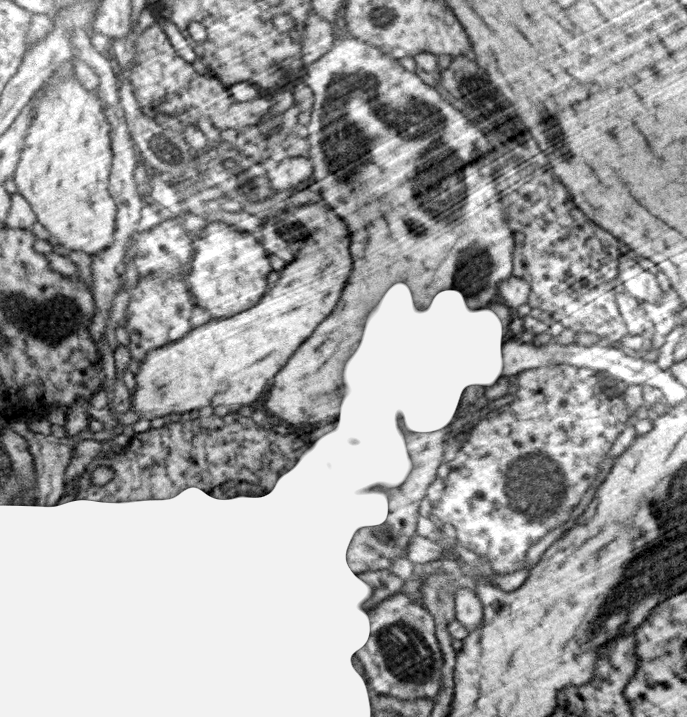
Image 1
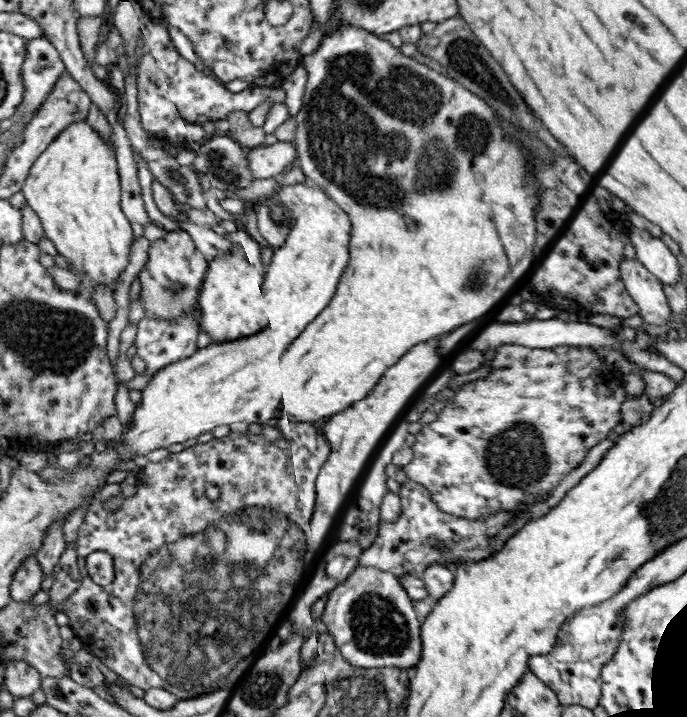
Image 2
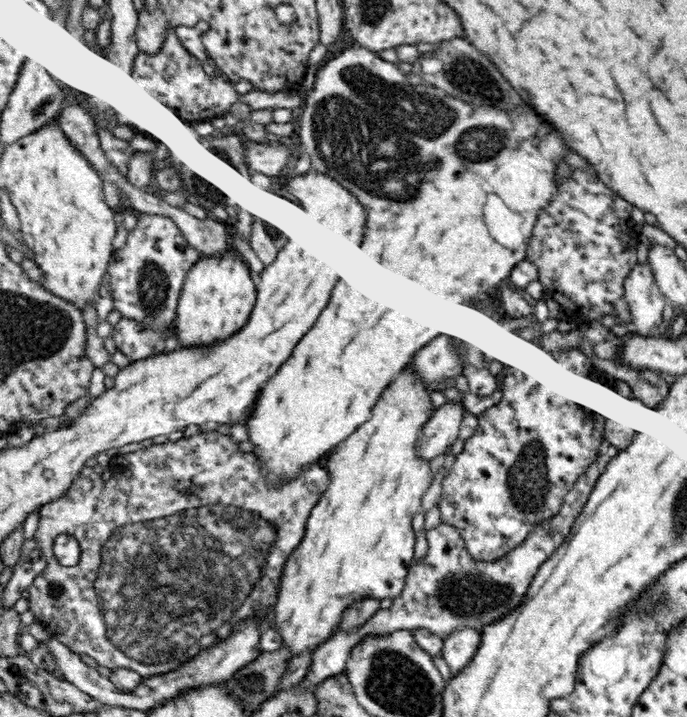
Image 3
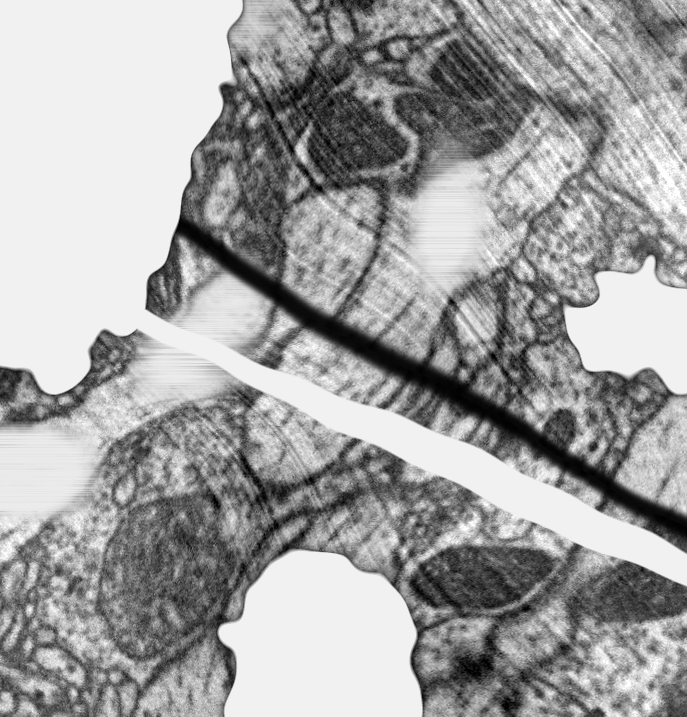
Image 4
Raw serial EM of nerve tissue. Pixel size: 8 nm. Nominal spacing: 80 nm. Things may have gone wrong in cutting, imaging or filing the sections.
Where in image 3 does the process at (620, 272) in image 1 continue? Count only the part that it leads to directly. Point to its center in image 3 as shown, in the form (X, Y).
(669, 274)

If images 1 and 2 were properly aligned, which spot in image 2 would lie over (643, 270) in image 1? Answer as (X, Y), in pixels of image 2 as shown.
(650, 239)

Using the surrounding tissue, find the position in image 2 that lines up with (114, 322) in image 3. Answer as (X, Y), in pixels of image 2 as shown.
(135, 329)

